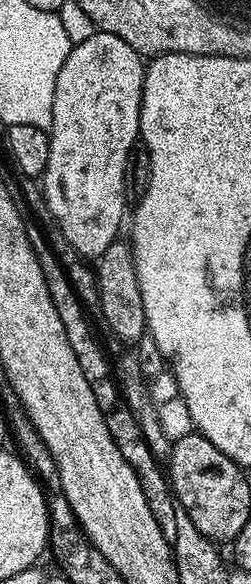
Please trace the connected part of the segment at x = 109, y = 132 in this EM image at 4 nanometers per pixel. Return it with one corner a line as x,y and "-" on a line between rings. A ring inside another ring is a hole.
97,33
88,36
83,43
70,47
68,60
56,76
56,92
52,96
52,124
49,128
50,151
48,168
40,179
42,194
50,214
58,218
58,226
66,242
78,254
97,260
119,237
122,217
127,217
126,165
128,156
134,151
140,135
140,108
142,107
142,85
146,68
143,55
131,46
112,44
111,39

